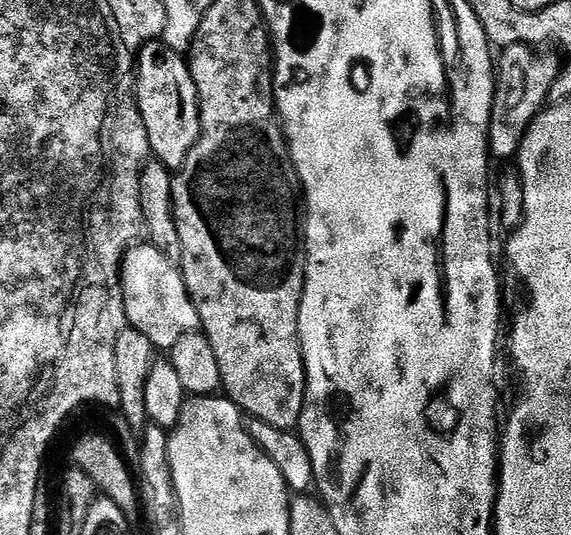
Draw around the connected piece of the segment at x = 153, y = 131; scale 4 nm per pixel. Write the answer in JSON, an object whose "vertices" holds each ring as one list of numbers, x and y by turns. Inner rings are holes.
{"vertices":[[159,39,152,40,141,46,135,56,135,78,134,99,146,126,151,155,168,169,179,170,200,136,200,105,184,104,184,92,193,91,187,59]]}

